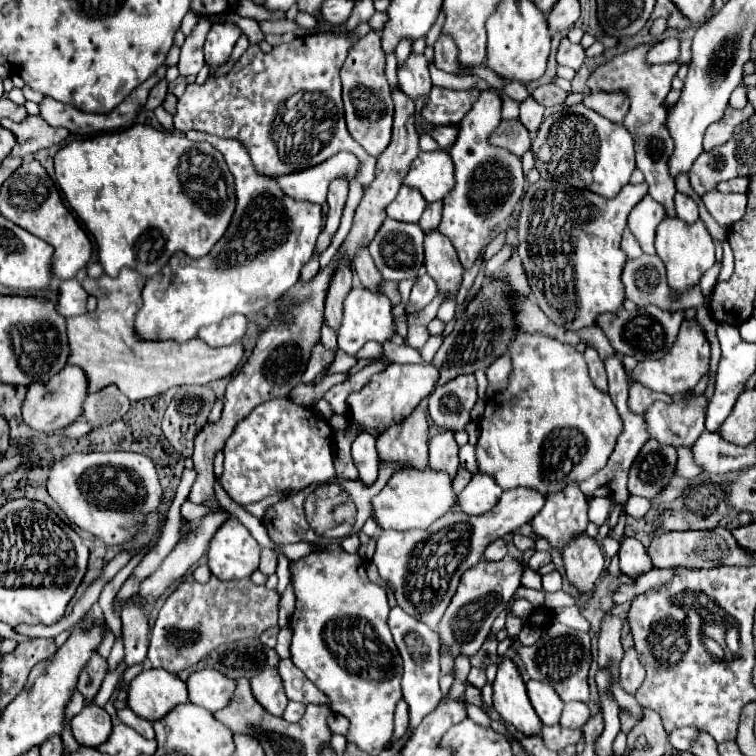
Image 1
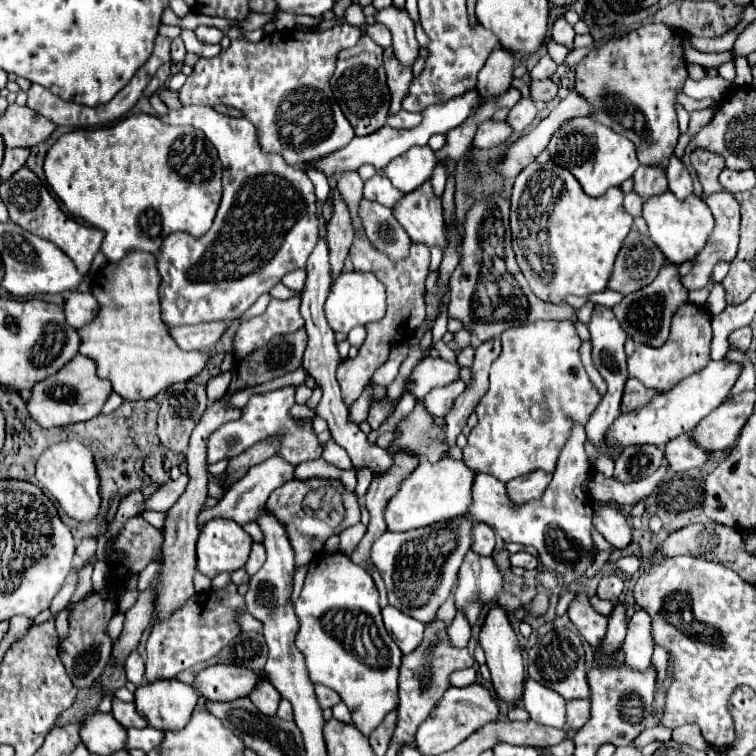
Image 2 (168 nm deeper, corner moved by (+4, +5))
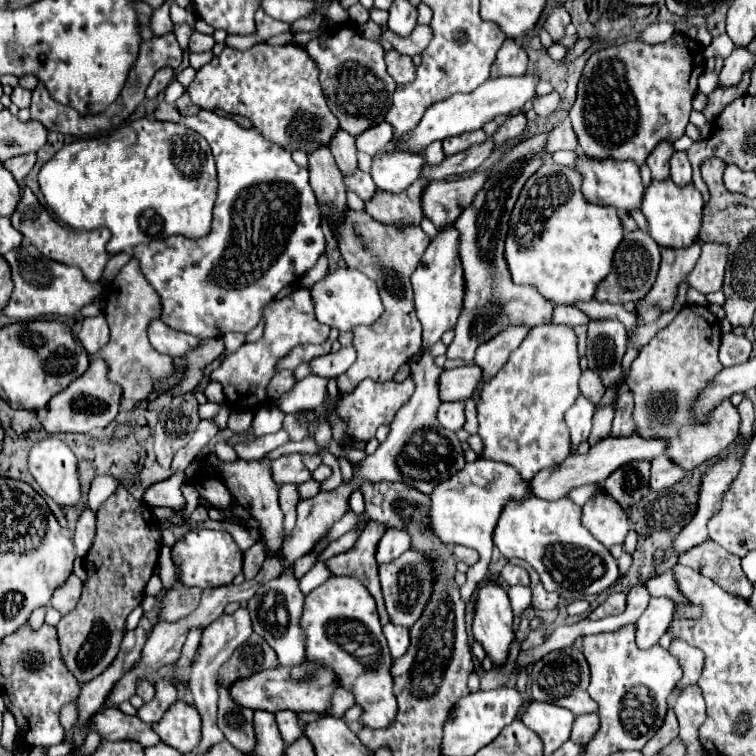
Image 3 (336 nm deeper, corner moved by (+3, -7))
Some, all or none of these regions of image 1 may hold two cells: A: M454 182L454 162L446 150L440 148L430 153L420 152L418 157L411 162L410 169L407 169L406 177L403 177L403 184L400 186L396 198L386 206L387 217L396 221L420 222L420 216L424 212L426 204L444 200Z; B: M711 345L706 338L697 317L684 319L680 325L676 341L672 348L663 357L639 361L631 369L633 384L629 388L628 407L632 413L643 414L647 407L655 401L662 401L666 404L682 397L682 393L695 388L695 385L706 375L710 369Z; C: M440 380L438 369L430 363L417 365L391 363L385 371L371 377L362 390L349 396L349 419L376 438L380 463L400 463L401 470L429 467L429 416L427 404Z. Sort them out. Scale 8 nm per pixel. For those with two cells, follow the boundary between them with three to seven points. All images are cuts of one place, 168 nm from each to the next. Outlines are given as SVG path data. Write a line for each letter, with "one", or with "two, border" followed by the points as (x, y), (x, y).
A: two, border (402, 184), (414, 188), (427, 202)
B: two, border (633, 382), (643, 384), (654, 391), (670, 394), (675, 399)
C: two, border (426, 398), (410, 414), (390, 425), (376, 438)

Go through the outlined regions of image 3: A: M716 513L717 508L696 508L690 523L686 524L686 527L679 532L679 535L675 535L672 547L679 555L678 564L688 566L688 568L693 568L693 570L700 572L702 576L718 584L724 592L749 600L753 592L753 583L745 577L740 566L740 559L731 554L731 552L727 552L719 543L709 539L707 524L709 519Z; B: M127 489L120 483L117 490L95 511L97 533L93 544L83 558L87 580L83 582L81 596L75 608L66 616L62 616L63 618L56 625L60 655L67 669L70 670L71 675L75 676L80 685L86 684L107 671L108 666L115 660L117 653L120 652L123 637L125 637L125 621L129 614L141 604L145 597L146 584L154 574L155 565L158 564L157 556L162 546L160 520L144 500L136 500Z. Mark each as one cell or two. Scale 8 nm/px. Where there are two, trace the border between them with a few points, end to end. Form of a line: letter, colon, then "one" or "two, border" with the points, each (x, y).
A: two, border (708, 539), (693, 547), (679, 555)
B: one

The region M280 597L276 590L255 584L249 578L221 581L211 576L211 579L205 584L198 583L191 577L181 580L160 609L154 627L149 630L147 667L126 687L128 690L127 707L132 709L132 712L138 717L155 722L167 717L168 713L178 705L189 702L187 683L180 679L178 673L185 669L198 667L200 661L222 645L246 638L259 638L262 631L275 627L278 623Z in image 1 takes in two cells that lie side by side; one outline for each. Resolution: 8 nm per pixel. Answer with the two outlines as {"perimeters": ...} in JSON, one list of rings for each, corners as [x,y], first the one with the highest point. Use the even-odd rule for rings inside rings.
{"perimeters":[[[[215,576],[205,584],[194,578],[186,577],[179,582],[177,588],[170,593],[166,603],[158,613],[154,627],[149,630],[149,646],[147,650],[147,667],[165,669],[167,673],[178,675],[185,669],[198,667],[200,661],[220,646],[246,638],[259,638],[262,631],[275,627],[278,623],[278,604],[280,595],[276,590],[255,584],[249,578],[233,581],[221,581]]],[[[146,667],[126,688],[128,690],[127,707],[146,721],[160,721],[178,705],[189,702],[187,683],[178,675],[167,673],[165,669]]]]}

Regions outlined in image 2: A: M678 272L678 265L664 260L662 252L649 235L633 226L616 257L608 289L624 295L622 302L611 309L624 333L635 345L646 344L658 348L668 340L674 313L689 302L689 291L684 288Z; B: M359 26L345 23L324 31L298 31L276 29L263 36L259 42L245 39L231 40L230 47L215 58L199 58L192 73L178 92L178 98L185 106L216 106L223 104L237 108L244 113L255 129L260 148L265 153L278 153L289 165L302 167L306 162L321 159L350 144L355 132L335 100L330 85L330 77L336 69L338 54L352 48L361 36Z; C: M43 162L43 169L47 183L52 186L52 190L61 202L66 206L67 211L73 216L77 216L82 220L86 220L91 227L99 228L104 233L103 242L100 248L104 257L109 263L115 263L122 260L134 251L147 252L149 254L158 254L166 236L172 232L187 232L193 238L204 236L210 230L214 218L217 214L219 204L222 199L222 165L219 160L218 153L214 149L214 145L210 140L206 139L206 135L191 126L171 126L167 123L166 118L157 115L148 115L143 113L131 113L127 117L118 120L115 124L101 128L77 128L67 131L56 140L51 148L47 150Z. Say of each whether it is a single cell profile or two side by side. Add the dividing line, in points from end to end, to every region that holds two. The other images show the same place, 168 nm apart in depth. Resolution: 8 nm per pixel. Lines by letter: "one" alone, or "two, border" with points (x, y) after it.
A: two, border (664, 260), (659, 271), (648, 284), (624, 295)
B: one
C: one

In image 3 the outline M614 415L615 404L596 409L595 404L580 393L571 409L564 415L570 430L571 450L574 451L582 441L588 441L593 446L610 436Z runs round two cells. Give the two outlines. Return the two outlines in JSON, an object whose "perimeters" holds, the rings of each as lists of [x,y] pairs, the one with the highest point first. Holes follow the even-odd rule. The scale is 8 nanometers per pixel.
{"perimeters":[[[[580,393],[571,409],[565,412],[564,420],[570,430],[571,450],[574,451],[582,441],[588,441],[595,409],[595,404]]],[[[615,404],[601,409],[595,409],[592,420],[592,430],[588,436],[588,443],[591,446],[598,444],[601,439],[610,436],[614,415]]]]}

